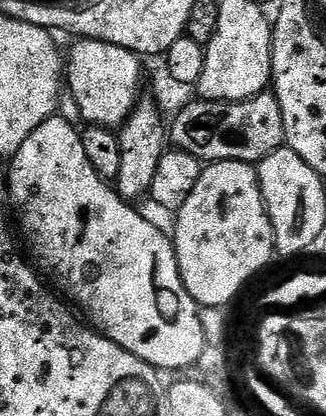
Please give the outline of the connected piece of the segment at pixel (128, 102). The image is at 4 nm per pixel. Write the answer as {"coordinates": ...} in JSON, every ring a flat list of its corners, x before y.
{"coordinates":[[79,39,72,45,67,51,67,91,73,95,82,120,94,127,120,128,137,108,142,94,142,56,119,49,119,45,107,45,107,41]]}

